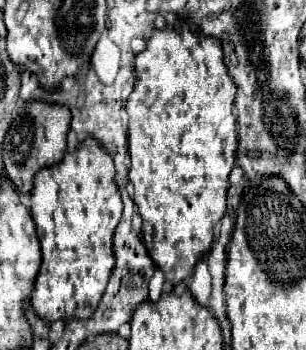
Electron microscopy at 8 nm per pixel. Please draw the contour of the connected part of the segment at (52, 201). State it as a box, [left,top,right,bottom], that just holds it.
[31,138,123,324]

